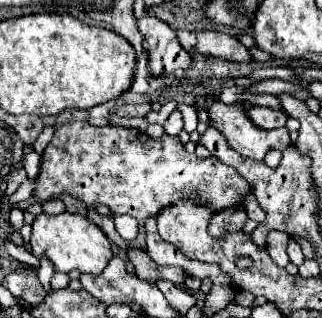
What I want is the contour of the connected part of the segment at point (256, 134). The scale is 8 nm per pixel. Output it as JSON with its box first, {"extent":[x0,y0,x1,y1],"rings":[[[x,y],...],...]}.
{"extent":[209,102,291,160],"rings":[[[215,102],[209,108],[211,114],[211,126],[221,130],[233,150],[239,154],[263,160],[269,150],[287,150],[291,146],[289,130],[287,128],[275,128],[275,130],[261,130],[257,128],[245,108],[239,108],[235,104],[227,106],[223,102]]]}

